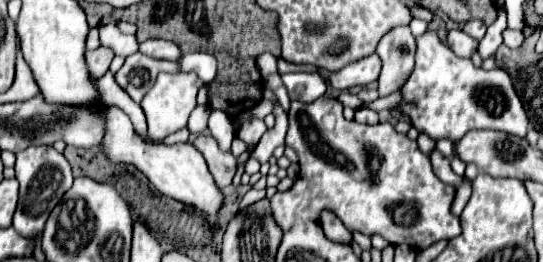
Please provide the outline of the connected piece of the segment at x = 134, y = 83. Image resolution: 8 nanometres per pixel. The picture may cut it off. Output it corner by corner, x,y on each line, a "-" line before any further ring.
136,52
126,58
124,66
114,74
114,78
116,78
118,86
124,88
132,100
140,102
144,98
144,94
150,90
150,86
154,84
158,72
162,72
162,70
178,72
178,66
176,66
176,62
156,60
142,52

